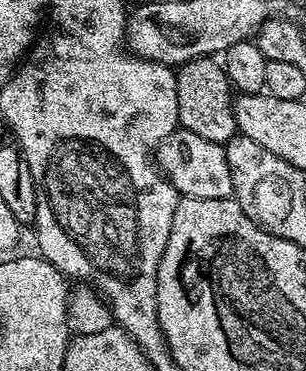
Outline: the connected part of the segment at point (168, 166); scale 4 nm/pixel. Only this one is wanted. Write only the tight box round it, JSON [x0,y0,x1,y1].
[157,127,235,199]

